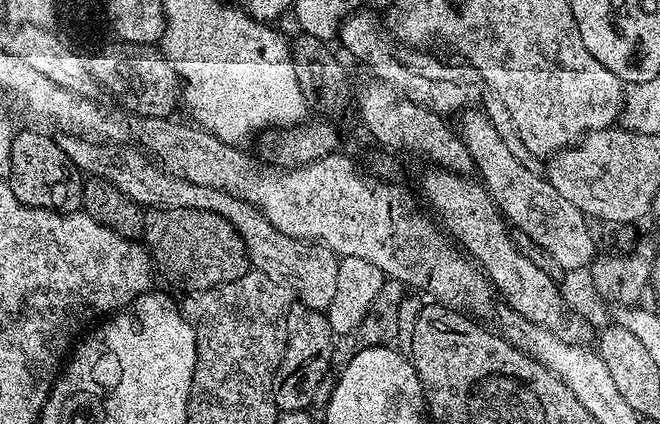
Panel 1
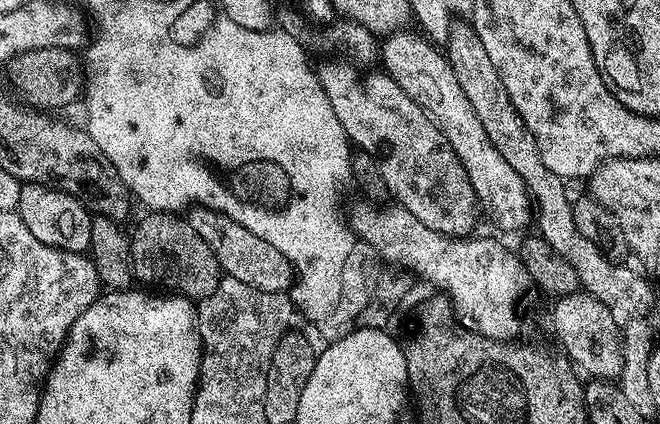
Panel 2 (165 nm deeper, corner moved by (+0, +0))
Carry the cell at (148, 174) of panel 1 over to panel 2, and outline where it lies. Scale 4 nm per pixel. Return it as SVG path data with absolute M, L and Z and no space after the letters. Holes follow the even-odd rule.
M196 206L187 213L186 219L190 226L210 246L210 250L218 258L221 273L229 280L246 282L258 290L267 292L287 293L294 283L294 267L287 257L270 246L266 238L260 238L239 224L235 216L227 216L225 212L218 212L209 206Z

